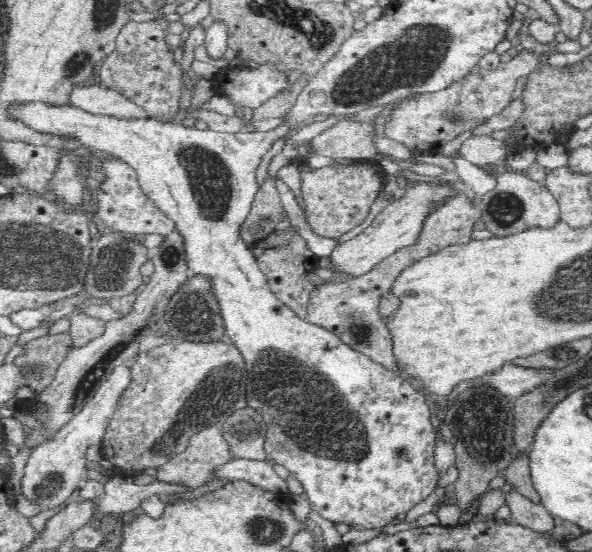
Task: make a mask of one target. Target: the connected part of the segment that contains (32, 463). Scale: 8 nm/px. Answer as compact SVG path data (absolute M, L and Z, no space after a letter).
M129 359L115 364L99 383L97 393L89 398L89 402L71 415L71 418L51 435L51 439L31 448L19 476L19 496L23 496L33 506L47 509L62 504L76 490L78 483L85 478L85 455L88 447L100 445L107 423L113 416L123 392L134 380L133 362L134 359Z

